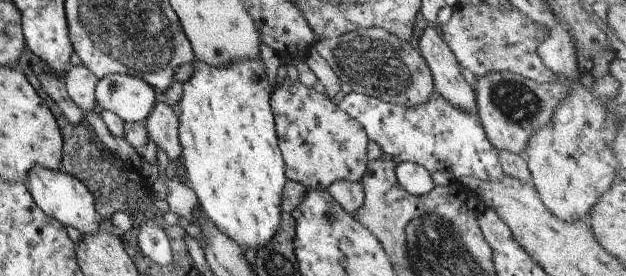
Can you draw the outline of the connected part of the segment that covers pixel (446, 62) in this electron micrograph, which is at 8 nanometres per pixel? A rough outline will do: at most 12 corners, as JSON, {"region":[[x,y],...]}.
{"region":[[433,26],[417,50],[434,90],[476,115],[473,87]]}

